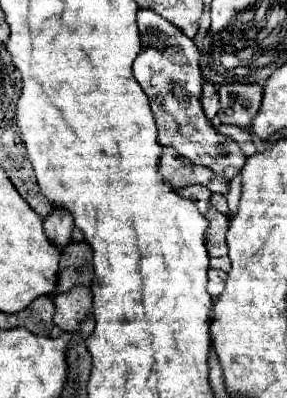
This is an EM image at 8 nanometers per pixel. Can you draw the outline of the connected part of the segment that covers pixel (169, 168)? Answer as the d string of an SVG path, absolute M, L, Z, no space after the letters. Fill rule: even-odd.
M163 147L163 155L159 159L159 175L173 187L181 189L191 184L201 184L208 187L212 193L227 193L229 183L215 174L210 168L195 165L181 157L173 147Z

